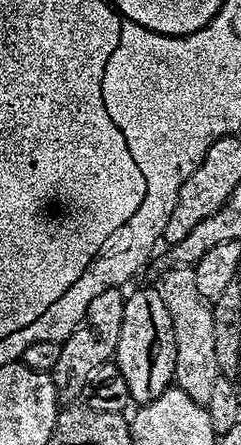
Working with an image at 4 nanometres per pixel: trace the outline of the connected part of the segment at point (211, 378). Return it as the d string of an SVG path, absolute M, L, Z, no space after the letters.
M178 264L175 270L160 283L162 299L172 316L172 328L176 340L176 368L174 382L192 400L205 403L212 396L212 388L220 377L216 364L216 336L214 335L214 312L211 303L196 292L194 271L189 265Z

